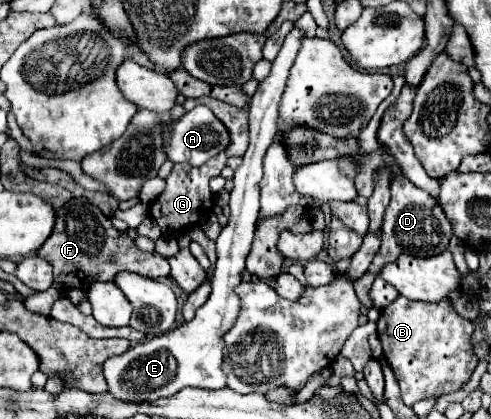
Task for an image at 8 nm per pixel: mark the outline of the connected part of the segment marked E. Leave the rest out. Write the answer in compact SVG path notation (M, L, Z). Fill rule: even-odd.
M294 29L284 39L284 45L278 53L278 57L272 61L270 75L260 83L258 91L250 99L250 145L244 155L242 165L234 173L234 185L230 191L230 223L222 229L220 237L216 239L216 255L218 261L214 265L212 275L212 293L208 301L196 311L194 319L166 331L150 341L136 343L126 353L112 357L104 363L104 377L108 381L108 391L122 401L142 403L142 401L154 401L160 397L168 397L178 393L184 387L198 387L198 389L224 389L226 387L226 373L222 371L224 341L222 337L226 331L234 325L234 319L238 317L238 303L234 289L242 281L240 275L244 271L246 255L250 253L250 245L256 231L256 219L260 211L260 191L258 183L262 179L262 157L266 149L270 147L274 133L278 129L278 103L282 97L282 91L286 87L288 71L294 63L294 57L300 49L302 31Z

